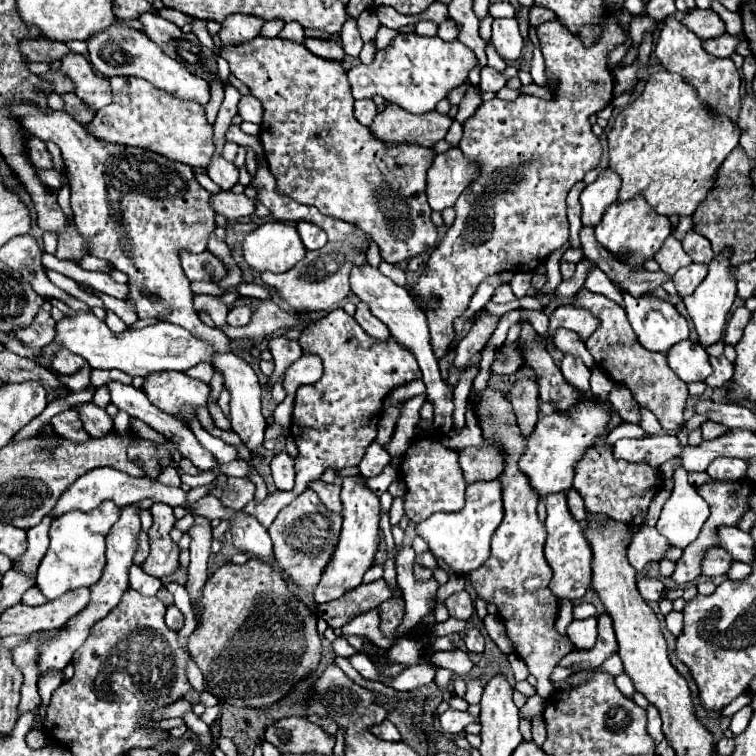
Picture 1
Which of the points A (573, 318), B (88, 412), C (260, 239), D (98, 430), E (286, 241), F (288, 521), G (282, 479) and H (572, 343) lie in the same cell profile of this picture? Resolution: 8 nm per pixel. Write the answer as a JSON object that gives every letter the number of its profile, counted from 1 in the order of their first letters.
{"A":1,"B":2,"C":3,"D":2,"E":3,"F":4,"G":5,"H":6}

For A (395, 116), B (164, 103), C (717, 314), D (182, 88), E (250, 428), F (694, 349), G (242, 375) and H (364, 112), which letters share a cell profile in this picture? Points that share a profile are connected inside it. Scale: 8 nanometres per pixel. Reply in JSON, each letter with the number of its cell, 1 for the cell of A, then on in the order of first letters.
{"A":1,"B":2,"C":3,"D":4,"E":5,"F":6,"G":5,"H":7}

